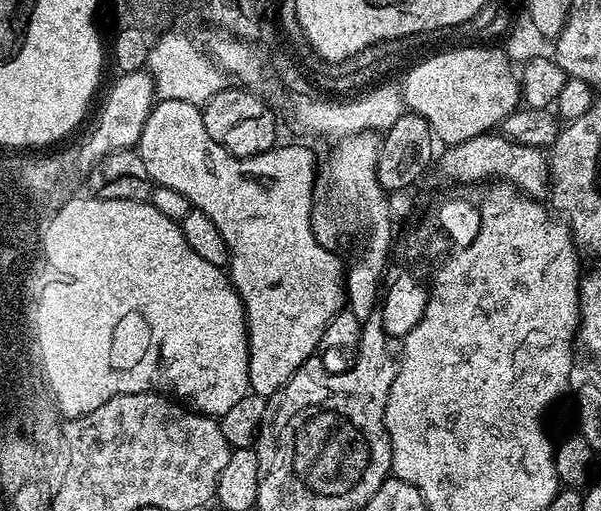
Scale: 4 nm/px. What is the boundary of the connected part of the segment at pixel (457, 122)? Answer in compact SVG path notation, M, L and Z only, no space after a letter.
M469 45L466 49L449 49L421 61L405 77L400 86L408 112L417 113L427 121L434 138L448 147L463 143L496 130L507 115L511 115L522 104L521 83L504 48L488 49L485 45Z

